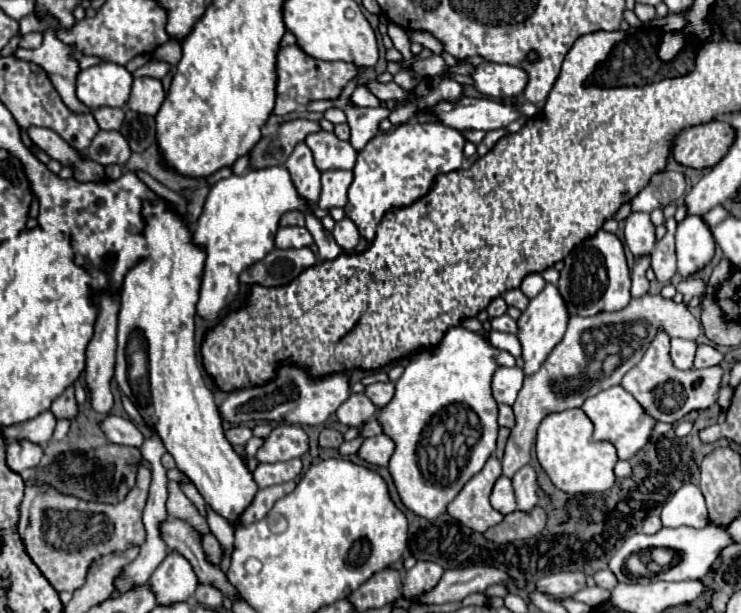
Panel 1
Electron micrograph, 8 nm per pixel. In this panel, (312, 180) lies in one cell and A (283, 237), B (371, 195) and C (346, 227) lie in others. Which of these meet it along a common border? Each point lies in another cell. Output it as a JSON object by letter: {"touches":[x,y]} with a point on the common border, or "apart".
{"A":"apart","B":"apart","C":"apart"}

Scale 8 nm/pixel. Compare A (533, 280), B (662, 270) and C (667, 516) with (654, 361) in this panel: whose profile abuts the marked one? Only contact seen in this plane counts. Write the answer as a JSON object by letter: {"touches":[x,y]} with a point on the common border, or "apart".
{"A":"apart","B":"apart","C":"apart"}

